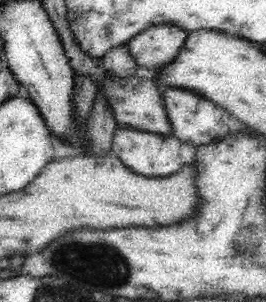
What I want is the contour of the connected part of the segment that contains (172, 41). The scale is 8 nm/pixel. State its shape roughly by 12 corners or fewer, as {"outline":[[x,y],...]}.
{"outline":[[150,25],[130,39],[140,74],[153,77],[186,38],[180,25]]}

